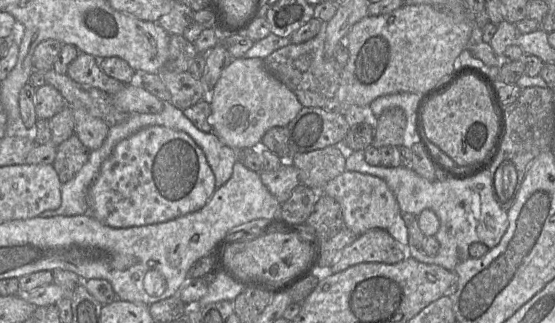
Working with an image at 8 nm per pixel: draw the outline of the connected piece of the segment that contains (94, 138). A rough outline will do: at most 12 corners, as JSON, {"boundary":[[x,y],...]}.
{"boundary":[[72,108],[74,134],[90,151],[110,127],[83,108]]}

